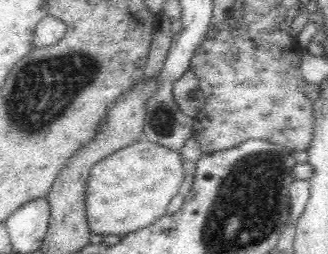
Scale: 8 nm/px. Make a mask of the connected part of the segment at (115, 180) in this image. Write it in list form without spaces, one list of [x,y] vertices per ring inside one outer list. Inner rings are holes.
[[[143,139],[105,157],[92,168],[87,179],[86,216],[90,230],[104,236],[107,234],[123,236],[155,223],[166,214],[168,205],[179,192],[185,177],[184,169],[184,159],[180,151],[172,151],[168,147]]]

